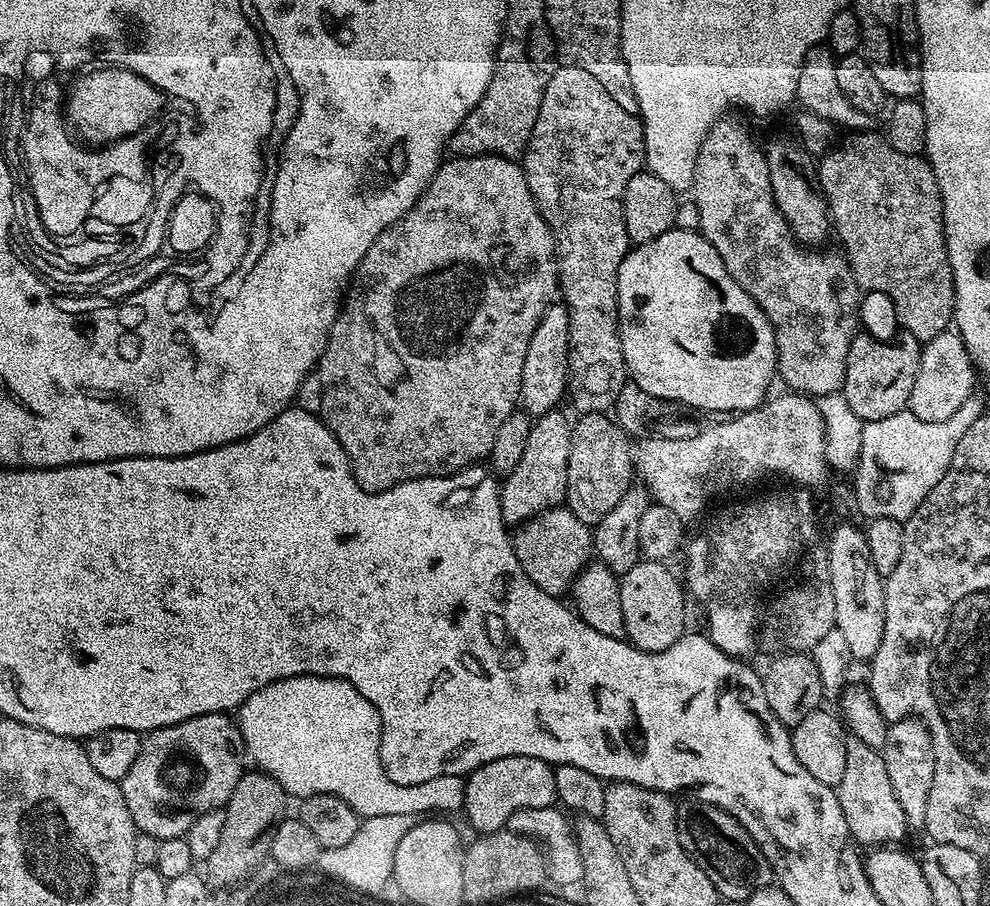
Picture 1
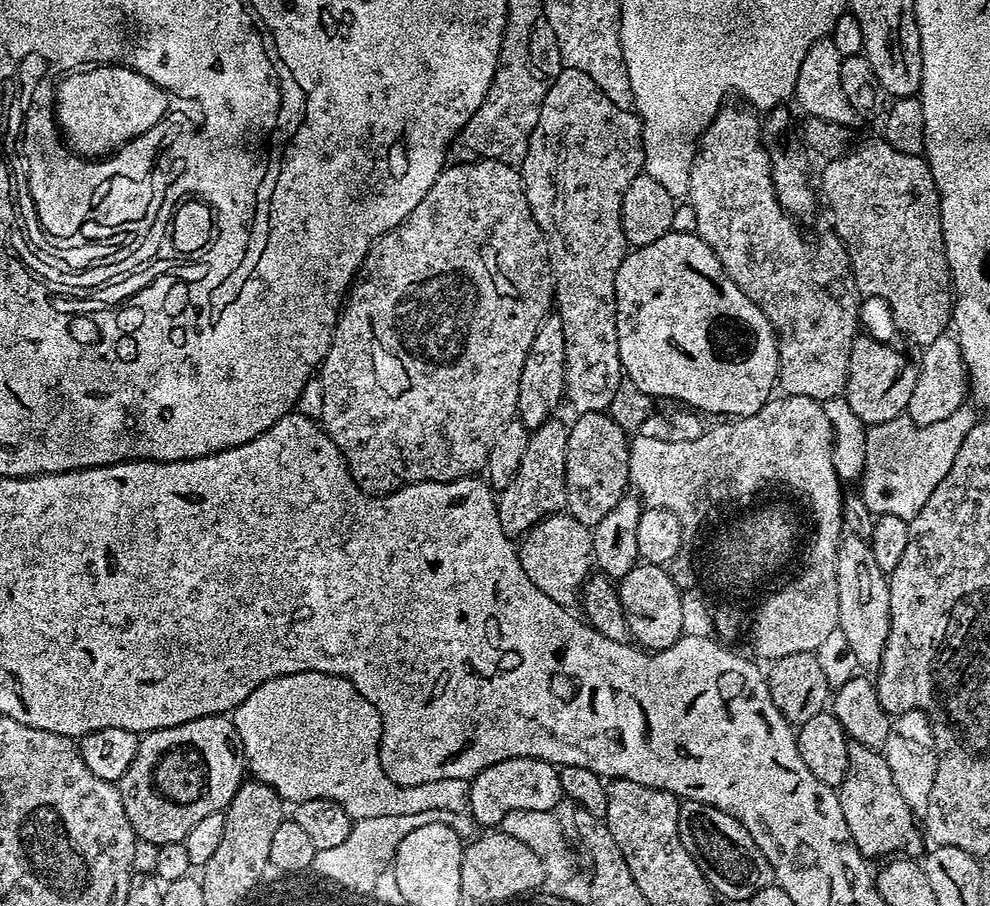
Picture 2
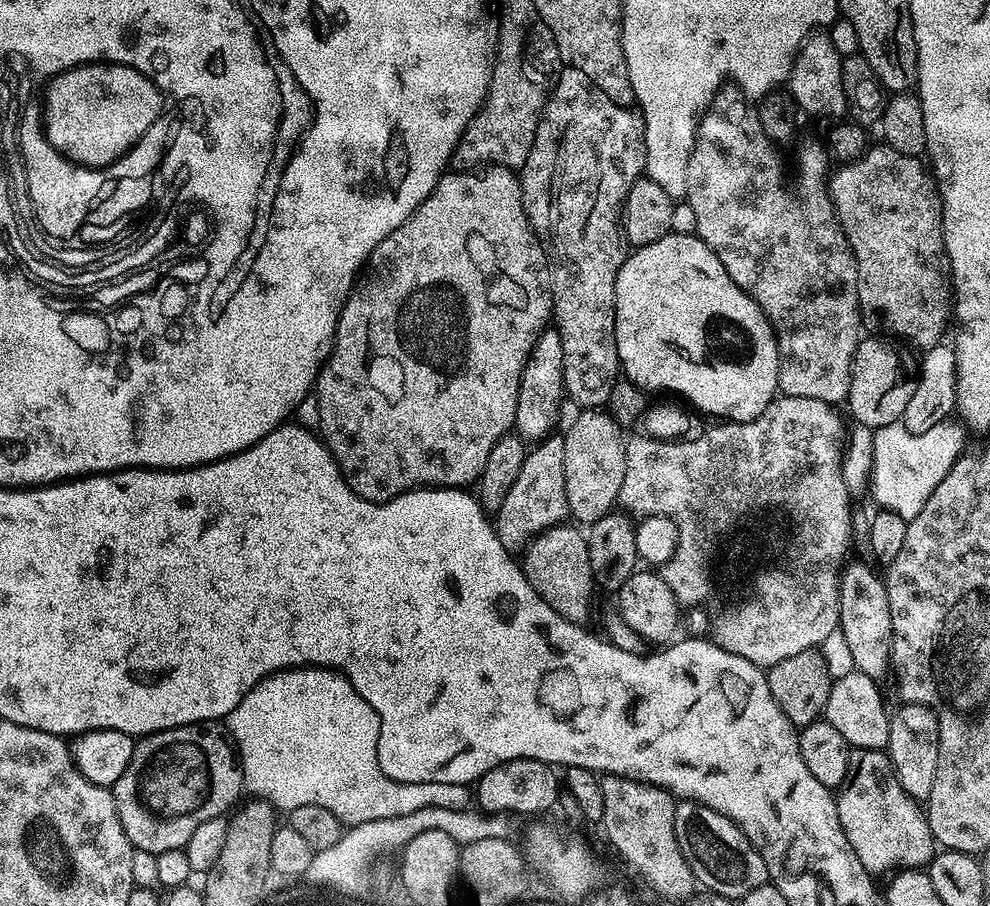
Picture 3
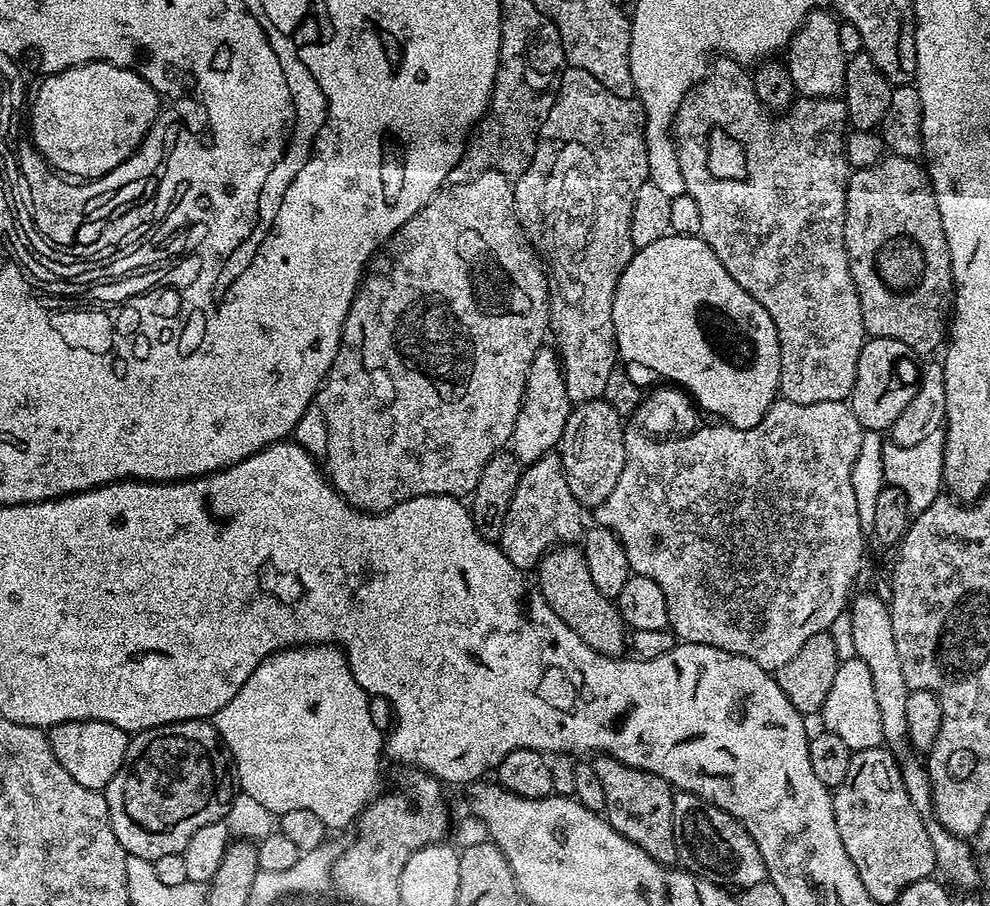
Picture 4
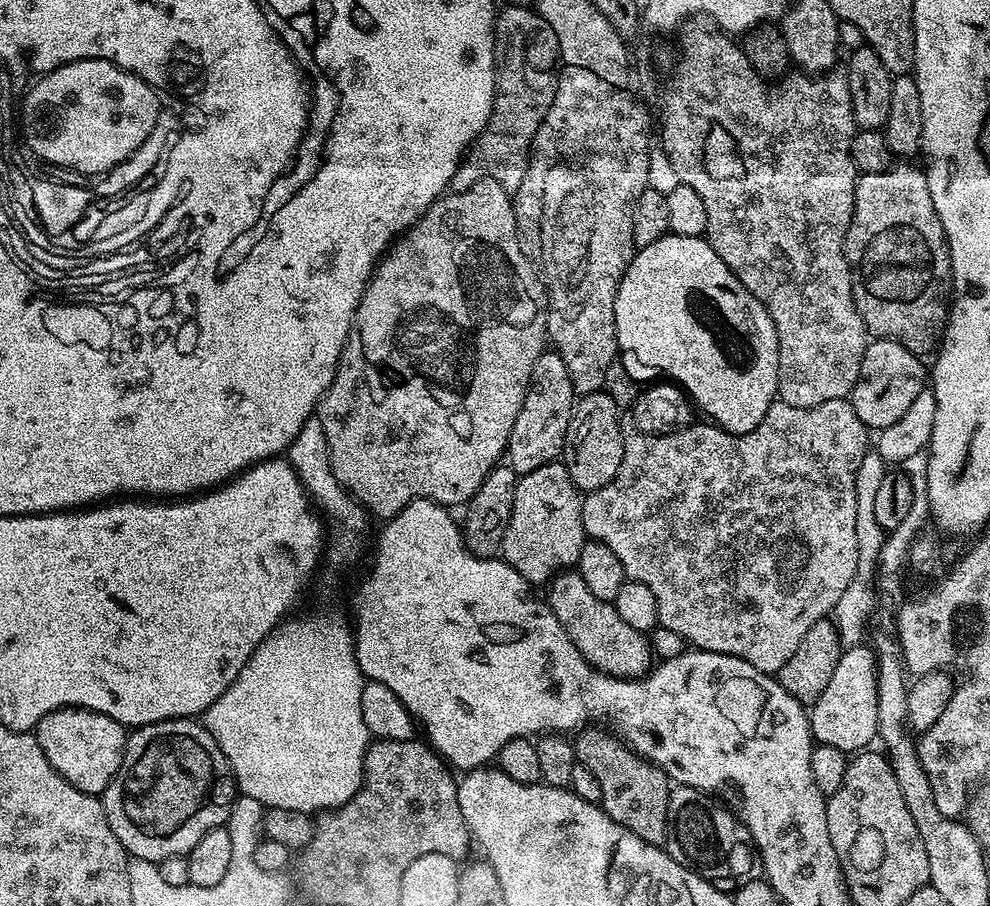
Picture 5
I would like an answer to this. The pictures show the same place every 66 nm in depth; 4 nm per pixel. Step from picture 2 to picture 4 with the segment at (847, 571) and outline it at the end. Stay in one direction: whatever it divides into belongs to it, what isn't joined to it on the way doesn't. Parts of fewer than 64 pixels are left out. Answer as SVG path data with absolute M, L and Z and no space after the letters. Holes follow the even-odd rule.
M875 591L859 592L851 597L850 607L846 612L850 618L856 659L866 662L866 667L870 669L870 678L874 682L874 699L878 702L878 714L882 714L884 744L889 752L899 754L902 786L906 794L910 794L914 810L918 810L920 816L928 818L933 815L932 783L928 777L925 761L919 755L912 753L912 743L906 730L906 698L910 689L906 678L902 678L902 662L898 662L898 646L894 646L894 626L890 622L890 610L887 603L880 600Z

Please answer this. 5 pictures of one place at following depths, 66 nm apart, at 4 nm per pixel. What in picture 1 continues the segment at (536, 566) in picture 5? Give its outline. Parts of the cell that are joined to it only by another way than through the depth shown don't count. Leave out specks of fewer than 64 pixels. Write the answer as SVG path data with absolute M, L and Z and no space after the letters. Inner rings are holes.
M553 410L532 421L530 438L526 438L526 451L518 466L500 484L500 509L505 525L519 526L548 508L558 508L568 494L568 463L572 445L573 421L563 416L563 411Z

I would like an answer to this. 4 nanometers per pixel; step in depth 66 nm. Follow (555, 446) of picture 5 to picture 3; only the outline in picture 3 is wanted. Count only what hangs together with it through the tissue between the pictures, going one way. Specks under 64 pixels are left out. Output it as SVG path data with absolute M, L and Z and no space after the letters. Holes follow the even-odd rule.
M549 326L544 329L538 342L534 342L534 350L530 350L530 358L522 370L514 425L515 435L525 442L543 440L555 429L552 427L560 416L560 399L563 401L565 396L562 338L557 334L555 327Z

